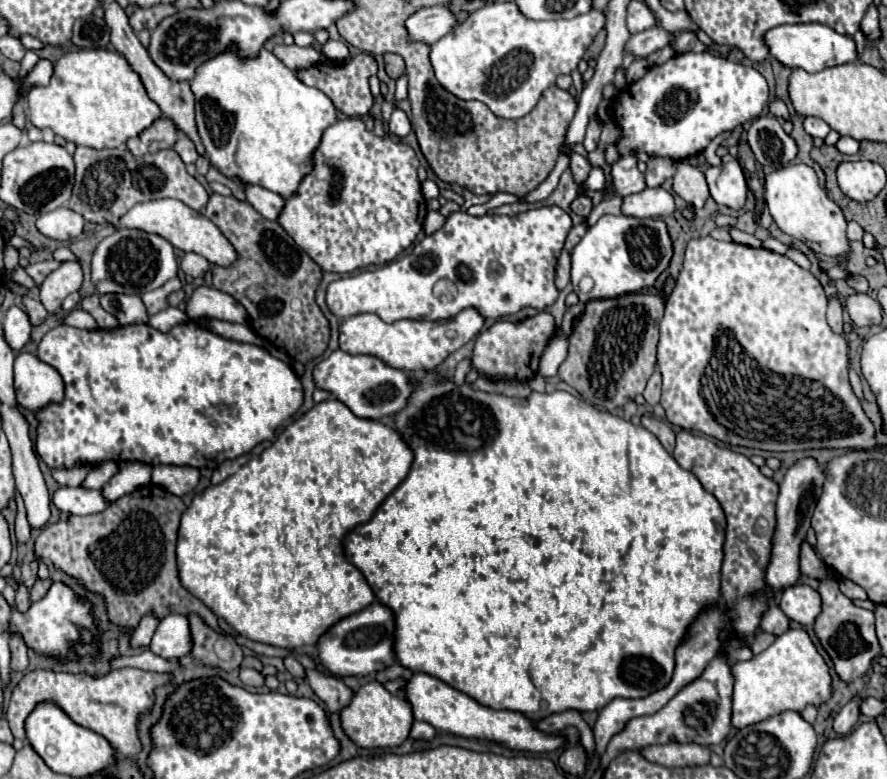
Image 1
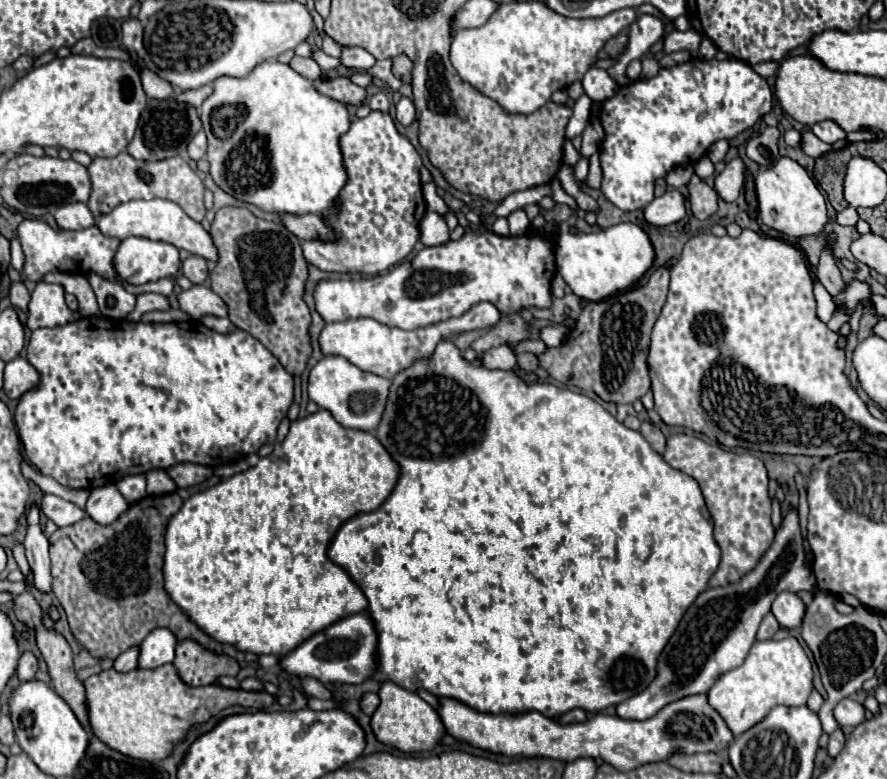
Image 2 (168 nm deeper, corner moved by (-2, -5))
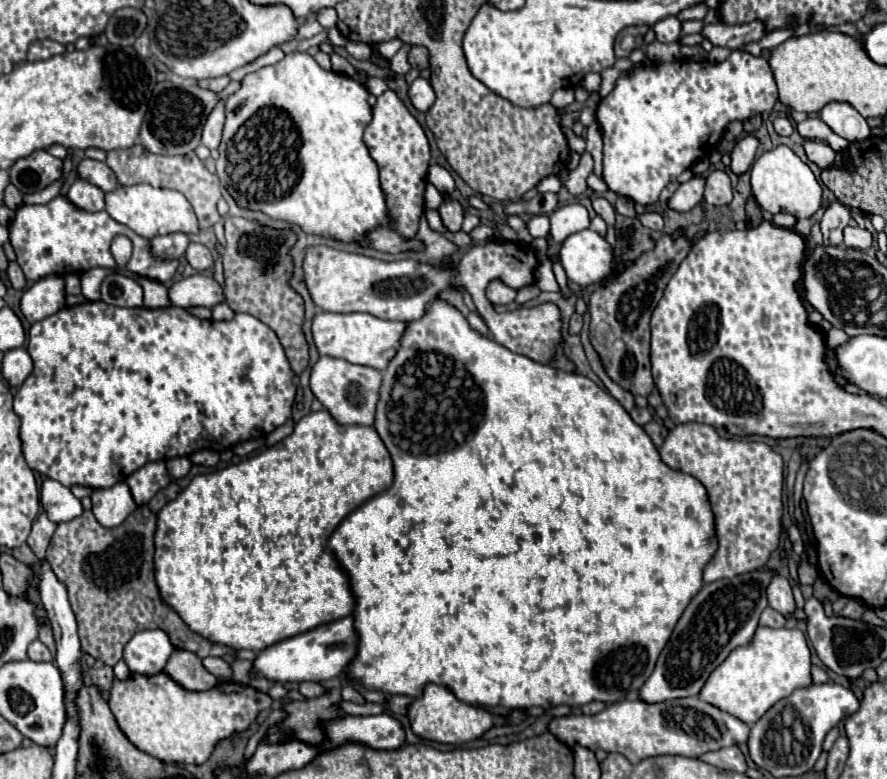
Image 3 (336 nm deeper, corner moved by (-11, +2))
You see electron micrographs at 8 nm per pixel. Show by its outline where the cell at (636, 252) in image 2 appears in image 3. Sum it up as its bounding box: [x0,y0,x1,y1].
[559,229,613,287]

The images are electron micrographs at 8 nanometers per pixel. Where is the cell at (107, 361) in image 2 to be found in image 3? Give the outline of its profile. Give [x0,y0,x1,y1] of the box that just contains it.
[13,301,295,489]

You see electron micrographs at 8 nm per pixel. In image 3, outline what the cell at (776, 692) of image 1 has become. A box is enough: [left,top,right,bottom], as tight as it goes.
[699,627,811,725]

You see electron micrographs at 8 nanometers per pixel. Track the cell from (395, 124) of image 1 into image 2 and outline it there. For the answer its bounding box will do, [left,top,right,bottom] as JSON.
[396,98,416,126]

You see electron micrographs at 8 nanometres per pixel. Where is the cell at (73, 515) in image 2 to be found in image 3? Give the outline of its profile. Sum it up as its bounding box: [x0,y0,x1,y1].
[39,479,83,523]

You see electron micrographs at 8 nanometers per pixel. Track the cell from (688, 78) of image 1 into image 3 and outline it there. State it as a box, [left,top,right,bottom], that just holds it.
[597,51,777,205]

